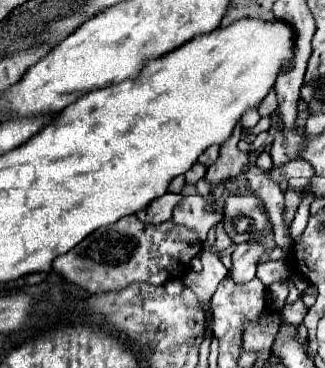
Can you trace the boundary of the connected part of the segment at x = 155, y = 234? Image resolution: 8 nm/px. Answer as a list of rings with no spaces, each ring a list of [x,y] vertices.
[[[131,214],[131,218],[121,218],[115,226],[95,230],[95,234],[79,242],[75,250],[69,250],[63,258],[55,258],[55,270],[91,294],[119,292],[133,282],[165,286],[165,282],[185,276],[191,268],[191,260],[201,250],[203,242],[191,228],[175,224],[173,220],[163,224],[145,224]]]

